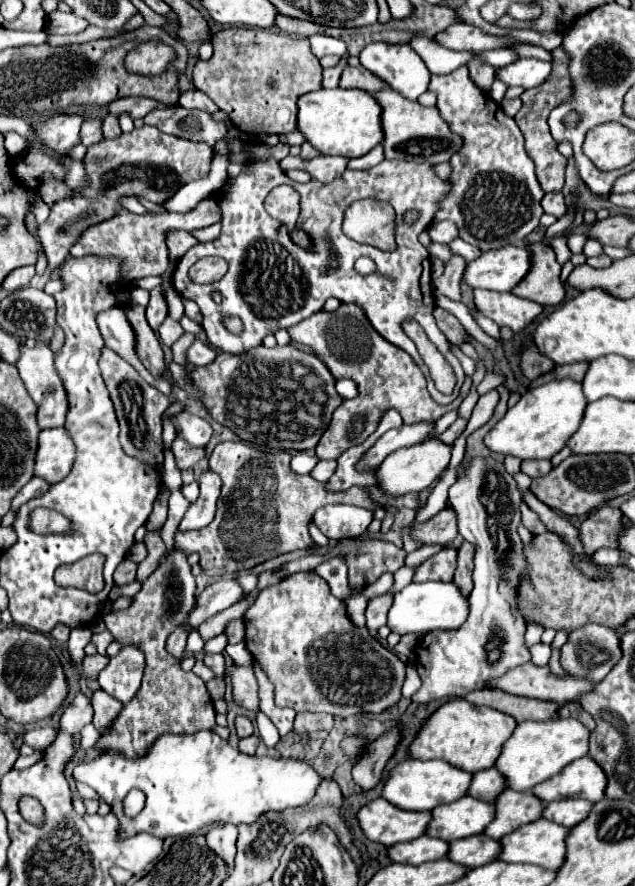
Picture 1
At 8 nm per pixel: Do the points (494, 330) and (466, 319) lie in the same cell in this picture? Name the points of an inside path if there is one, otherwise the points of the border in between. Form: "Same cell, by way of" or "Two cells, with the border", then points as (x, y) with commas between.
Two cells, with the border (474, 315), (476, 322), (484, 330), (484, 332), (488, 334), (490, 337), (499, 341)

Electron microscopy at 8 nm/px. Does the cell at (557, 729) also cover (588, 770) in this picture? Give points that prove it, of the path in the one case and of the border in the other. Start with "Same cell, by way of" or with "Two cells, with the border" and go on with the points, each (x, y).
Two cells, with the border (531, 790), (534, 785), (547, 781), (556, 773), (559, 773), (568, 763), (580, 757), (585, 757), (588, 754)

